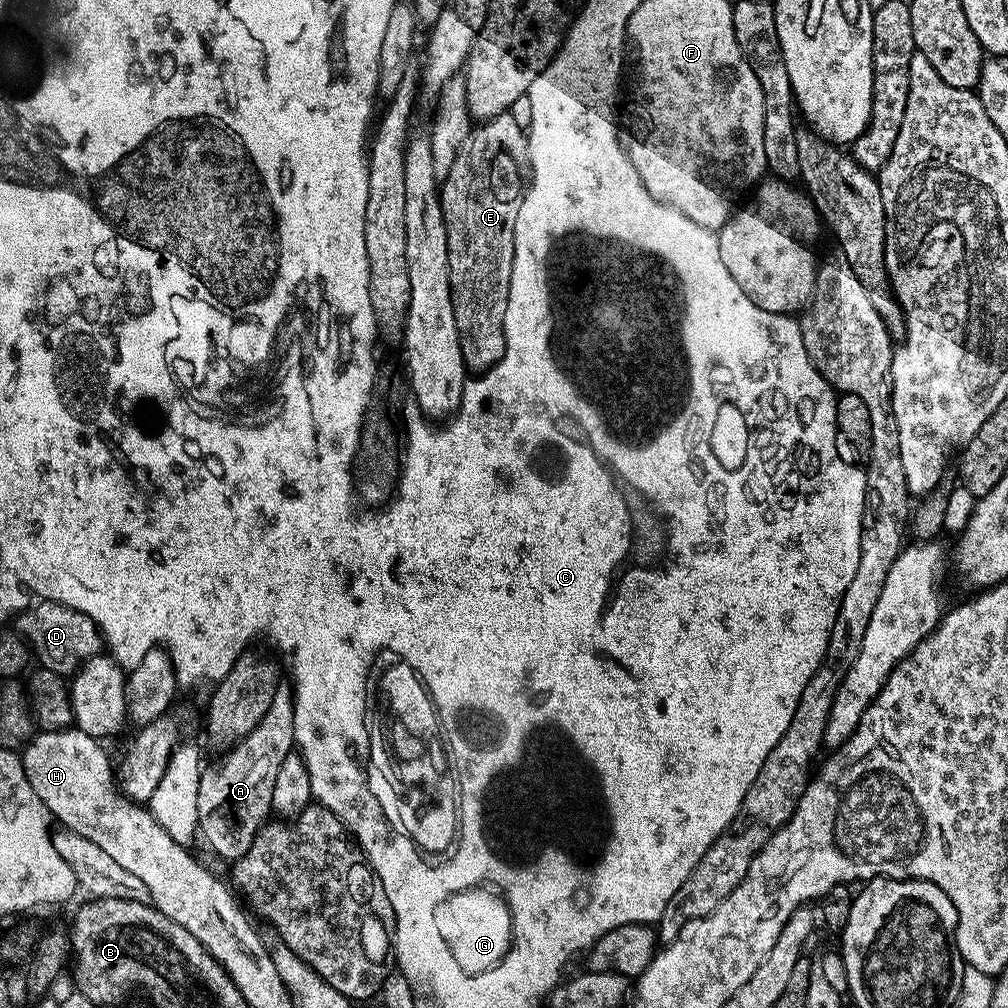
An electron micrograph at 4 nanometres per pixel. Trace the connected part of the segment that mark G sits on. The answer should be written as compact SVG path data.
M472 890L463 892L455 892L450 898L452 904L452 920L437 919L438 934L442 934L442 938L448 941L450 950L454 954L454 960L461 966L465 975L469 979L480 980L480 976L488 975L488 972L496 972L496 968L500 964L504 964L504 960L508 960L508 956L512 956L511 947L513 945L513 922L510 918L504 920L476 920L476 895Z

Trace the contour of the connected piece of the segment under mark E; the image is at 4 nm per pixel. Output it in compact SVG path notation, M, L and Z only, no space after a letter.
M506 111L473 127L469 136L461 143L450 172L438 188L446 226L448 281L452 291L454 322L458 326L465 369L476 374L483 374L493 368L506 350L504 319L510 311L512 295L514 222L518 218L520 203L530 180L526 128L512 115L511 111Z

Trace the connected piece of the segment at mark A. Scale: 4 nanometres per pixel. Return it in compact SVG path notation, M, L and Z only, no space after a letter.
M291 687L276 689L270 710L242 738L223 753L224 761L217 768L201 771L198 786L199 835L227 862L234 862L250 850L254 838L260 833L272 812L271 794L274 778L283 759L294 748L294 706Z

